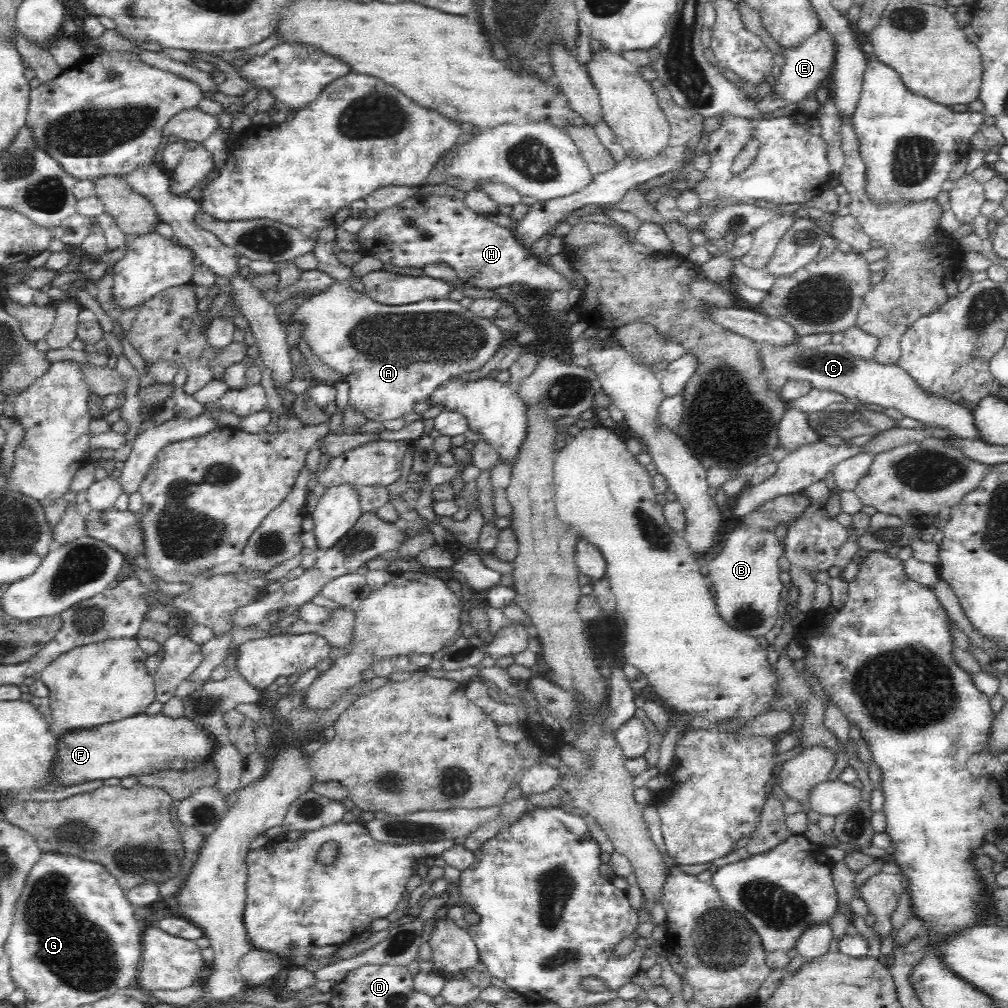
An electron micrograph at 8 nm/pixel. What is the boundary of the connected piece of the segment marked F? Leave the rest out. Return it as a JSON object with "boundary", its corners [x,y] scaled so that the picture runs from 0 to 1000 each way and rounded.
{"boundary":[[[140,707],[129,712],[121,712],[116,716],[97,720],[89,724],[79,724],[73,727],[62,728],[58,737],[58,748],[54,754],[55,776],[60,781],[87,776],[89,774],[105,774],[105,772],[139,772],[155,766],[190,766],[204,756],[211,756],[212,748],[216,744],[216,733],[204,725],[204,722],[192,717],[187,712],[169,712],[163,708],[147,709]]]}

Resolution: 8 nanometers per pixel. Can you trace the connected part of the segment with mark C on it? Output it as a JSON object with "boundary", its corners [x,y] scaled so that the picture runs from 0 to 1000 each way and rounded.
{"boundary":[[[826,340],[812,346],[795,345],[793,341],[776,344],[757,341],[753,345],[759,370],[763,375],[781,373],[784,376],[801,377],[807,385],[837,392],[844,398],[889,406],[892,414],[899,413],[905,417],[913,417],[922,424],[937,426],[944,435],[977,438],[966,419],[963,406],[954,404],[934,391],[919,389],[911,378],[890,361],[876,362],[866,356],[852,355],[841,350],[834,341]]]}

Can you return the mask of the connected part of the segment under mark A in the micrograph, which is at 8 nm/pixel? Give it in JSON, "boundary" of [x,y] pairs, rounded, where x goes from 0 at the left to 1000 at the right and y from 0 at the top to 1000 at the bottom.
{"boundary":[[[328,223],[319,227],[310,250],[315,259],[313,268],[327,273],[333,282],[327,288],[298,300],[290,308],[284,320],[297,319],[300,322],[299,335],[306,340],[312,353],[325,365],[339,371],[340,377],[347,383],[346,402],[356,407],[364,416],[379,418],[407,411],[411,401],[426,395],[438,381],[482,363],[492,355],[498,345],[502,345],[506,337],[504,329],[496,326],[488,316],[470,313],[466,307],[444,295],[421,297],[399,304],[383,304],[371,300],[361,290],[352,290],[344,282],[349,276],[348,266],[339,263],[331,254],[334,232],[335,224]]]}

